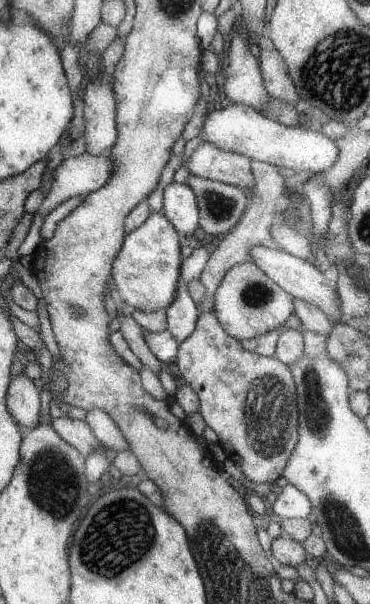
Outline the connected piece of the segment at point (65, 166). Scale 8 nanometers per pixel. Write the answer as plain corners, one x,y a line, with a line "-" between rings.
85,152
61,161
53,171
50,191
37,207
36,213
45,218
68,198
100,189
110,179
113,167
109,153
91,156

